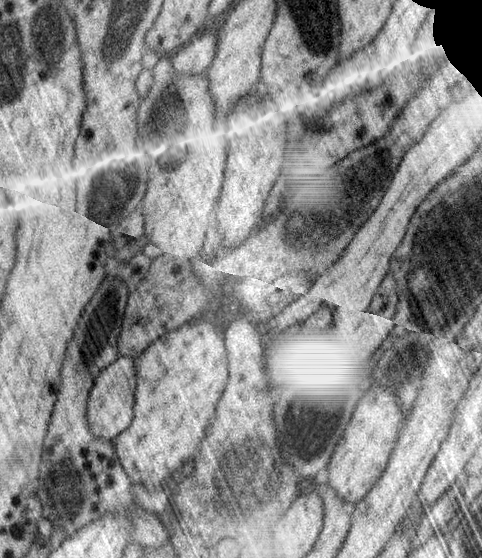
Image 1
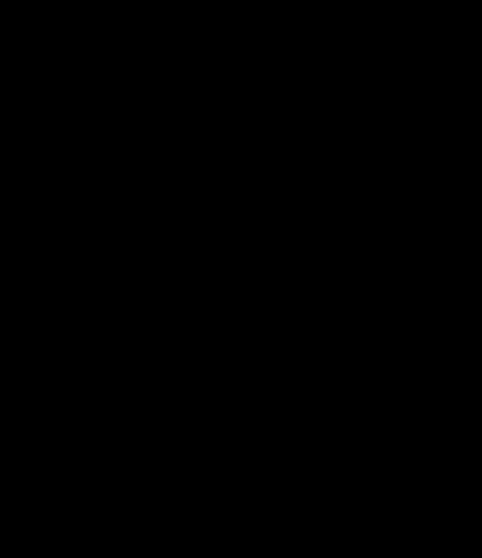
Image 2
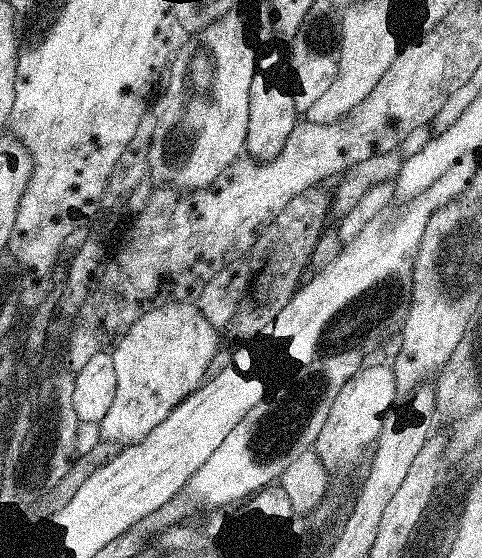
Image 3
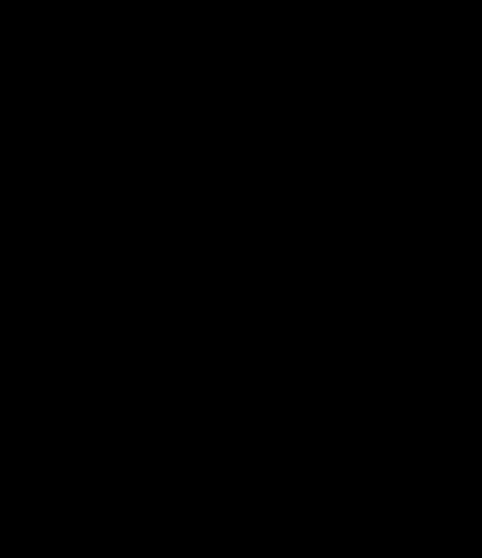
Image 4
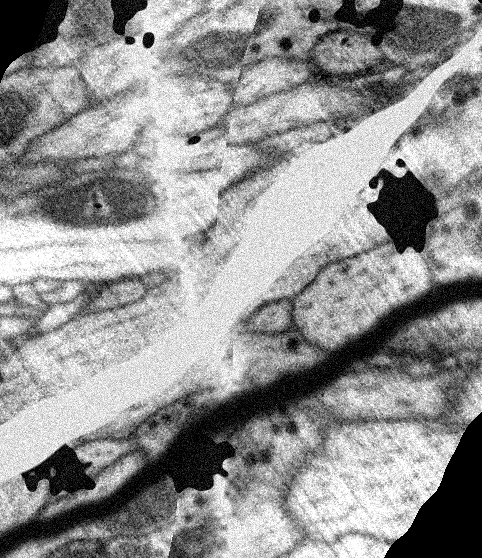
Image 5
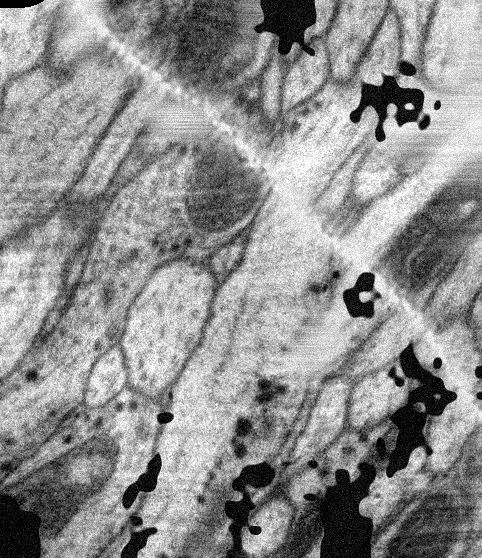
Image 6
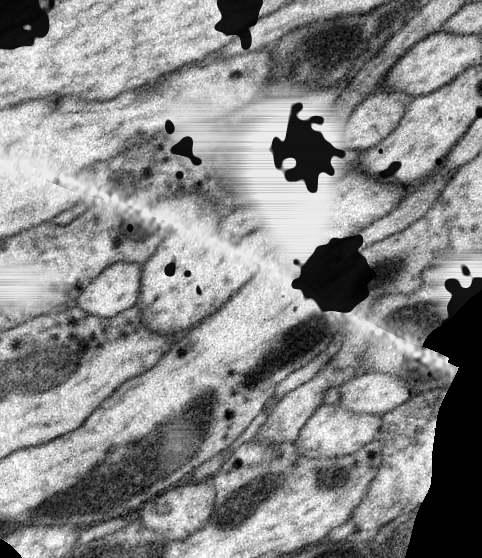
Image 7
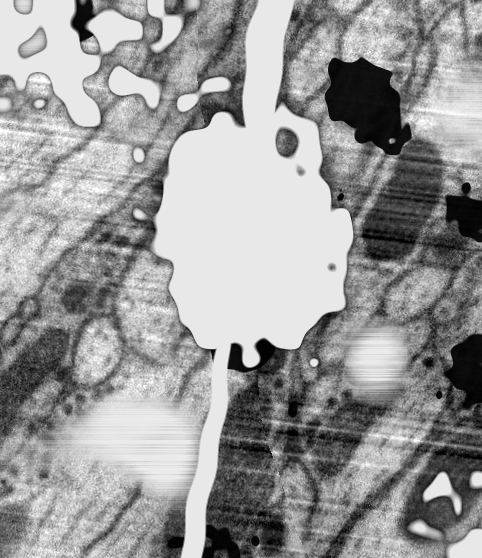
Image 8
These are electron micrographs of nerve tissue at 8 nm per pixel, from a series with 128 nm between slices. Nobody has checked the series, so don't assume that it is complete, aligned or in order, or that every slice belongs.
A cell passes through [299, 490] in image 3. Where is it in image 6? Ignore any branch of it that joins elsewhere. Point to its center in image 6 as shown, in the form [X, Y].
[327, 421]

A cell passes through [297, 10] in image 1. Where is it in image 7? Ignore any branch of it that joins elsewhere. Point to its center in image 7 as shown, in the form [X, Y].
[376, 118]

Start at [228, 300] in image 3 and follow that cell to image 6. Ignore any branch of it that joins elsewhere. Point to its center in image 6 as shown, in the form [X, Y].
[225, 260]

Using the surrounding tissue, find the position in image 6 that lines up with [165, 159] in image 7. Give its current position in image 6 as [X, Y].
[145, 224]

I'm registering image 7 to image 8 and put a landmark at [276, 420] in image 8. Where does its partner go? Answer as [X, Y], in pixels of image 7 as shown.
[220, 436]

